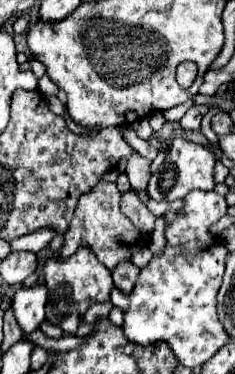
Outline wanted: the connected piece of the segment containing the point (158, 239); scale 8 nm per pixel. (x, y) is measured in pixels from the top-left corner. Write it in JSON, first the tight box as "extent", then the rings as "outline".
{"extent":[150,216,166,254],"outline":[[[158,216],[158,220],[156,220],[156,228],[154,228],[154,234],[152,234],[152,242],[150,242],[150,250],[152,250],[152,254],[162,254],[164,252],[164,248],[166,248],[166,236],[164,236],[164,218],[162,216]]]}

